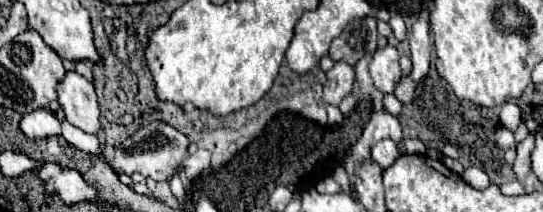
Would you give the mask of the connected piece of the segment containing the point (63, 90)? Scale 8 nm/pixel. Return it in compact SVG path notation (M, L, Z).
M67 72L65 80L59 82L59 104L65 112L67 122L81 128L87 134L101 130L101 114L93 84L77 72Z

